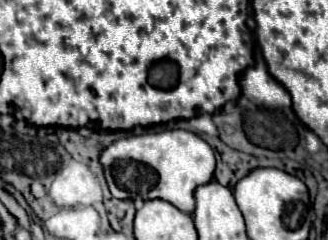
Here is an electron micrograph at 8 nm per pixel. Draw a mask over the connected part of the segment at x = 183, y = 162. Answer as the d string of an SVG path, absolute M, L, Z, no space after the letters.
M183 129L119 139L103 149L101 163L105 167L105 179L113 197L133 201L163 199L181 209L183 213L193 213L195 189L209 183L215 173L213 149L199 135Z

